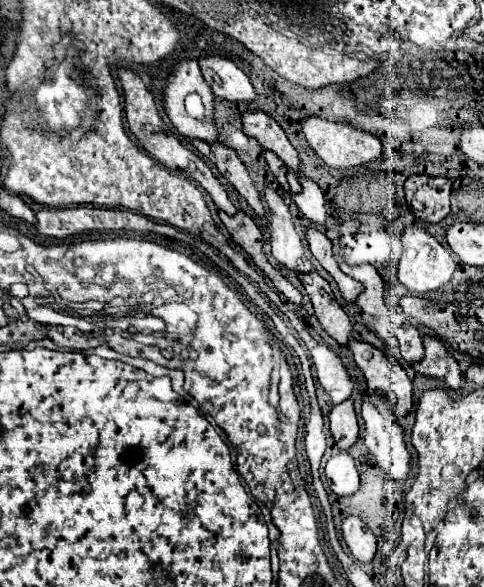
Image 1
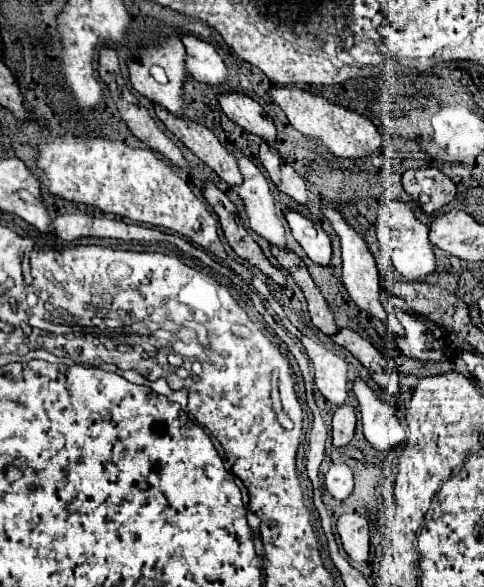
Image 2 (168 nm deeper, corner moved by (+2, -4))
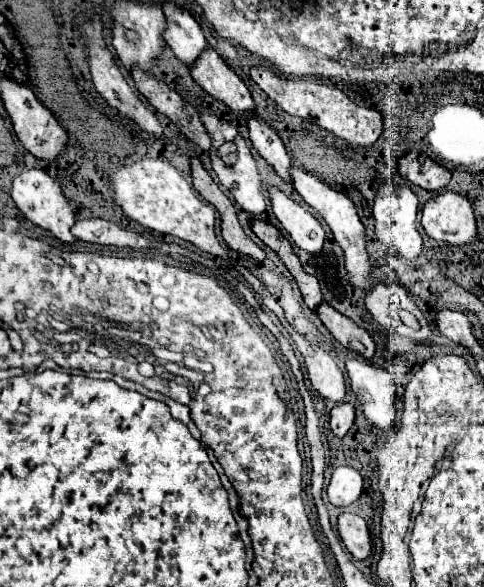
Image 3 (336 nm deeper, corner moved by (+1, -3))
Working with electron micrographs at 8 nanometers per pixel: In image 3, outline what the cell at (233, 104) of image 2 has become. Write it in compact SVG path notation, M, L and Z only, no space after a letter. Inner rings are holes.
M207 48L191 66L193 80L213 98L225 102L233 112L253 112L253 100L243 80L223 62L223 58Z

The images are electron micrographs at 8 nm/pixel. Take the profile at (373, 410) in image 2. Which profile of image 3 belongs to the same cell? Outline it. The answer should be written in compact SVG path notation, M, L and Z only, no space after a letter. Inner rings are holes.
M361 356L347 358L345 368L351 380L351 390L363 404L367 420L381 430L389 430L395 422L395 382L389 370L375 366Z

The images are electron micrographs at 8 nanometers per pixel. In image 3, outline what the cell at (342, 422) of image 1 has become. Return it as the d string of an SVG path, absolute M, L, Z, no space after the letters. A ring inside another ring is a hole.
M339 402L333 410L331 410L331 432L339 438L343 438L347 434L347 430L353 426L355 420L355 410L351 404Z

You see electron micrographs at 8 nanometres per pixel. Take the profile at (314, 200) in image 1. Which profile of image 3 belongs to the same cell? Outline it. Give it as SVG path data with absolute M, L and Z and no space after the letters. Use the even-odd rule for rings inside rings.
M251 116L247 120L247 128L249 128L249 140L251 140L253 148L275 168L275 172L285 182L291 182L291 174L289 174L291 158L281 142L281 138L277 136L277 130L259 116Z

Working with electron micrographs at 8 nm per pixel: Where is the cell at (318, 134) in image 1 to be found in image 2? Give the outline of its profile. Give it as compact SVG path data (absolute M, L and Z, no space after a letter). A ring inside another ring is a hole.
M274 87L270 91L270 95L282 107L282 111L286 113L290 125L296 131L304 133L306 137L316 139L334 157L344 157L344 159L370 157L382 145L382 137L380 137L378 129L372 125L370 119L360 117L358 113L348 111L340 105L334 105L334 103L330 103L330 101L318 97L318 95L312 95L310 91L302 91L298 87Z

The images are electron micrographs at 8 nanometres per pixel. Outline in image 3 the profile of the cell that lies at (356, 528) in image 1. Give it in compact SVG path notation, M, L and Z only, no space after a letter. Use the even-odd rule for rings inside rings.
M343 512L339 516L339 524L337 524L339 536L343 540L343 544L347 546L347 550L351 552L353 558L363 560L369 556L371 552L371 538L369 538L369 528L367 522L351 512Z

